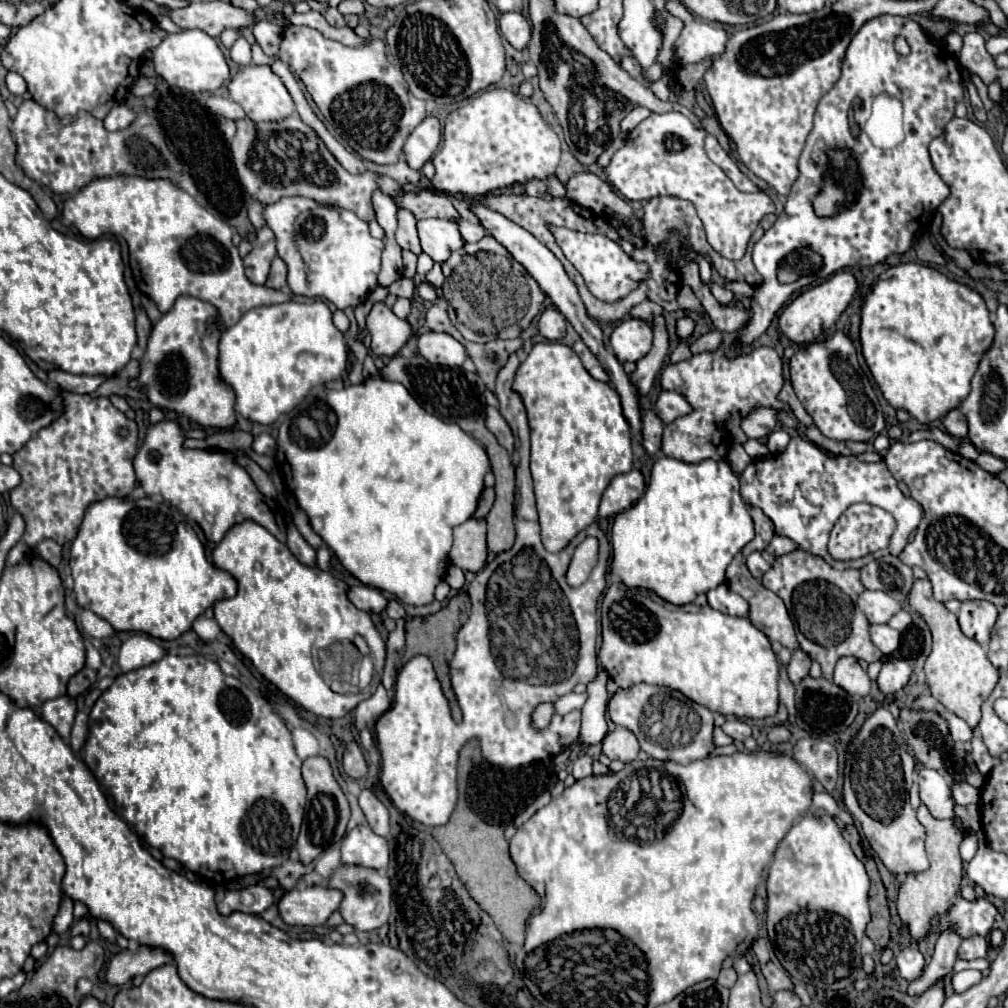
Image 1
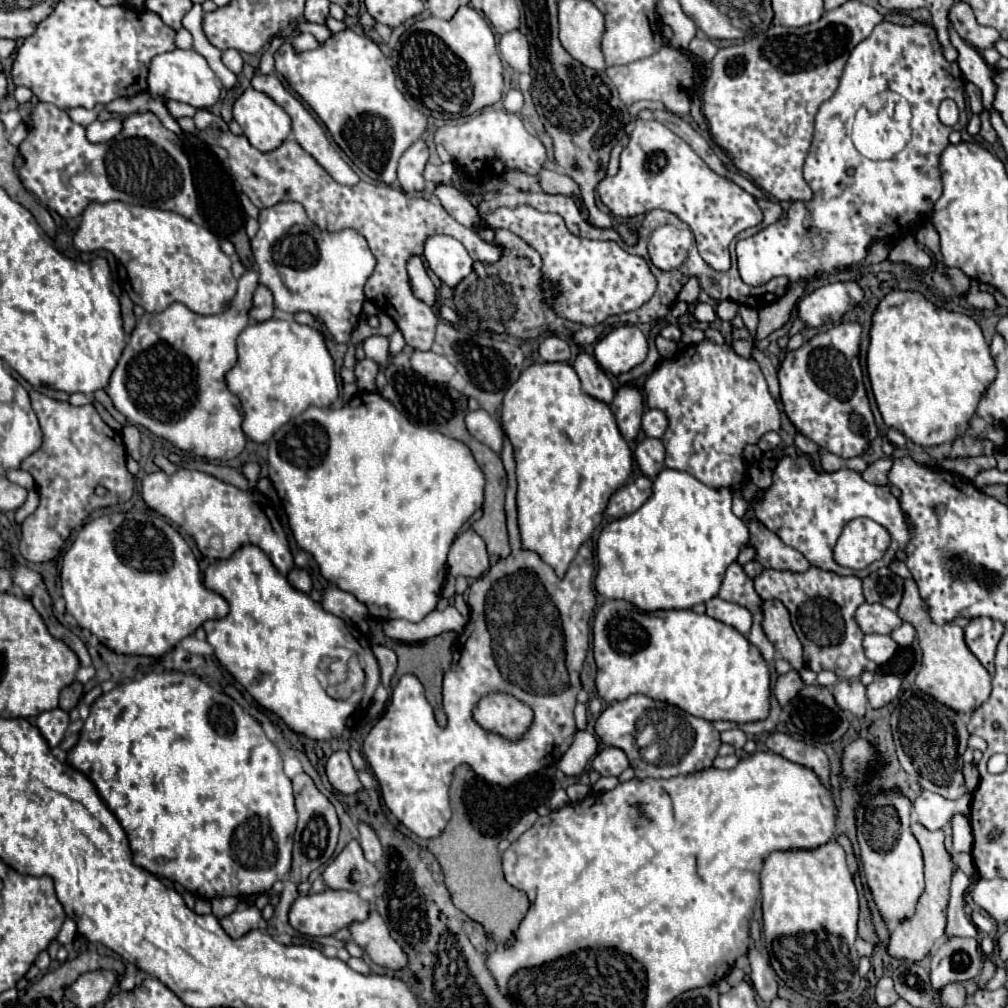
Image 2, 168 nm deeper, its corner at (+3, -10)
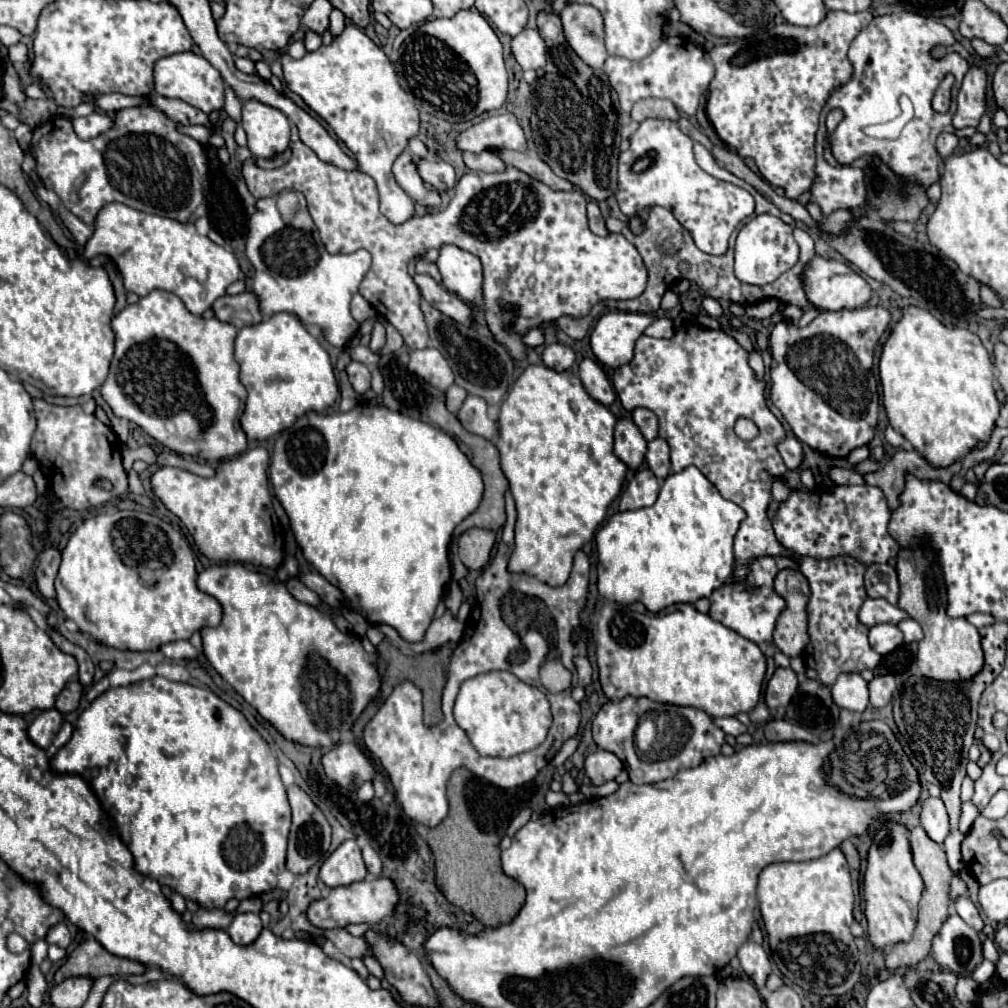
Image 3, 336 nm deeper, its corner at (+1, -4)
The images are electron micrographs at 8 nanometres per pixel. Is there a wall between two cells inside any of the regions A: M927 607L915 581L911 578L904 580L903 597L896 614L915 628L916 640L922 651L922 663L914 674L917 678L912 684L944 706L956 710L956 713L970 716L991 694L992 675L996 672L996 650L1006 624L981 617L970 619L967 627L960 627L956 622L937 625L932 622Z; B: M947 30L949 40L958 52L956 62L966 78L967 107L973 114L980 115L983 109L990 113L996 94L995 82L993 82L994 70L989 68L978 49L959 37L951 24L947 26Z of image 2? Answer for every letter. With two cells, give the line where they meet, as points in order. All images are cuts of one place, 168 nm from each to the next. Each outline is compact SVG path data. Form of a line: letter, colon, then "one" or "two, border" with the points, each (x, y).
A: two, border (964, 627), (963, 637), (968, 649), (991, 675)
B: two, border (966, 80), (970, 81), (980, 91), (981, 103), (984, 108)

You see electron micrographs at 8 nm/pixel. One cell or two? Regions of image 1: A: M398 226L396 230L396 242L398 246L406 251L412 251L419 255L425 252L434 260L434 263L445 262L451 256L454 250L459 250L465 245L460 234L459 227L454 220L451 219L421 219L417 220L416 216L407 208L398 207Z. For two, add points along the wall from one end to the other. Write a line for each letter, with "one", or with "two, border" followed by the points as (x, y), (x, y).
A: two, border (417, 220), (415, 223), (416, 233), (423, 251)

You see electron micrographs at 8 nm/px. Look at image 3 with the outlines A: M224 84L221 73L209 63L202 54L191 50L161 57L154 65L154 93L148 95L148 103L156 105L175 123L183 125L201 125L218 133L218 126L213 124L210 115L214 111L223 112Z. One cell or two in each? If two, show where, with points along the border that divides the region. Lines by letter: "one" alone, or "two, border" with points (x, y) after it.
A: two, border (153, 93), (182, 99), (210, 114)

